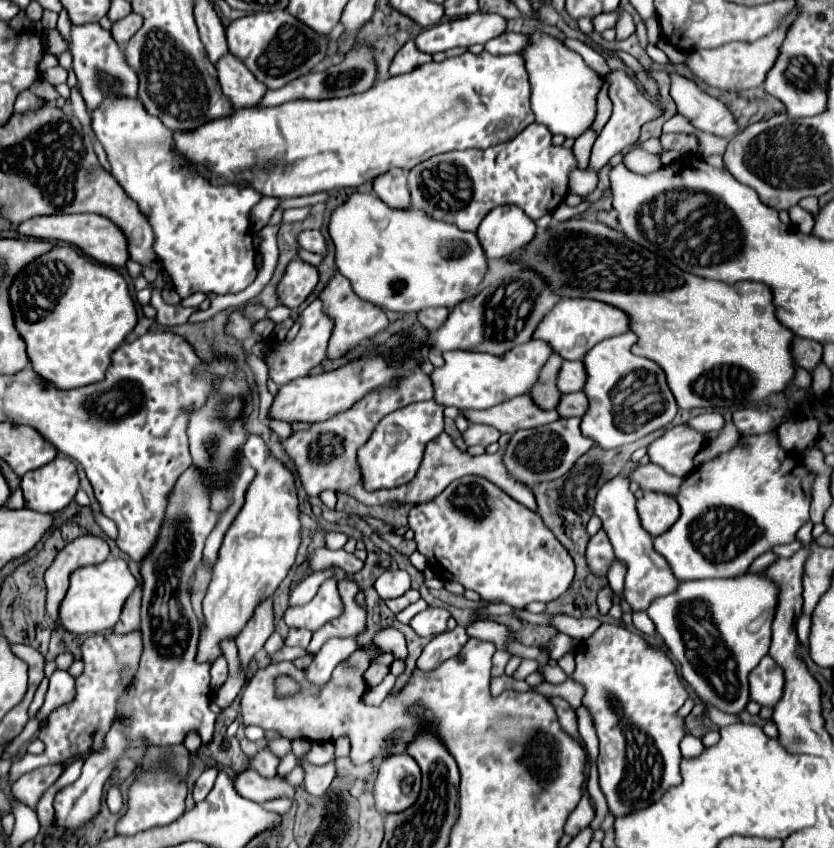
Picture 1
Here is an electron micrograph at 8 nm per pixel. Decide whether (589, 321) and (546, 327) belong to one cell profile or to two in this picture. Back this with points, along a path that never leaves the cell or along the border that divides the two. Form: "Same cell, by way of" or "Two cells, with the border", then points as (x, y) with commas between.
Same cell, by way of (567, 316)

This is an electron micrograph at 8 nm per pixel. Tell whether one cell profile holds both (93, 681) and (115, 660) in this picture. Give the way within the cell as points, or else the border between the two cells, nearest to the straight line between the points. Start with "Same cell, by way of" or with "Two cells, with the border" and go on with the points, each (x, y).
Same cell, by way of (104, 669)

